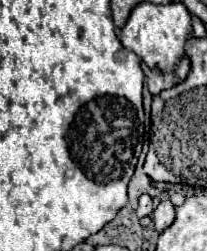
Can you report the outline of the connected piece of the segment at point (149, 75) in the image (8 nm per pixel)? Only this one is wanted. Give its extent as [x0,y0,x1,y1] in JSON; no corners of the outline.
[141,63,163,95]

